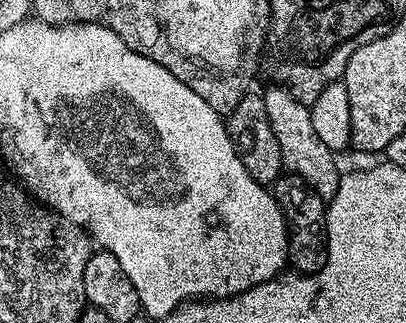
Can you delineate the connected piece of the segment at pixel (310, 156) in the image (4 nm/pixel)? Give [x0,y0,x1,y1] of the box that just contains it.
[263,89,342,200]

